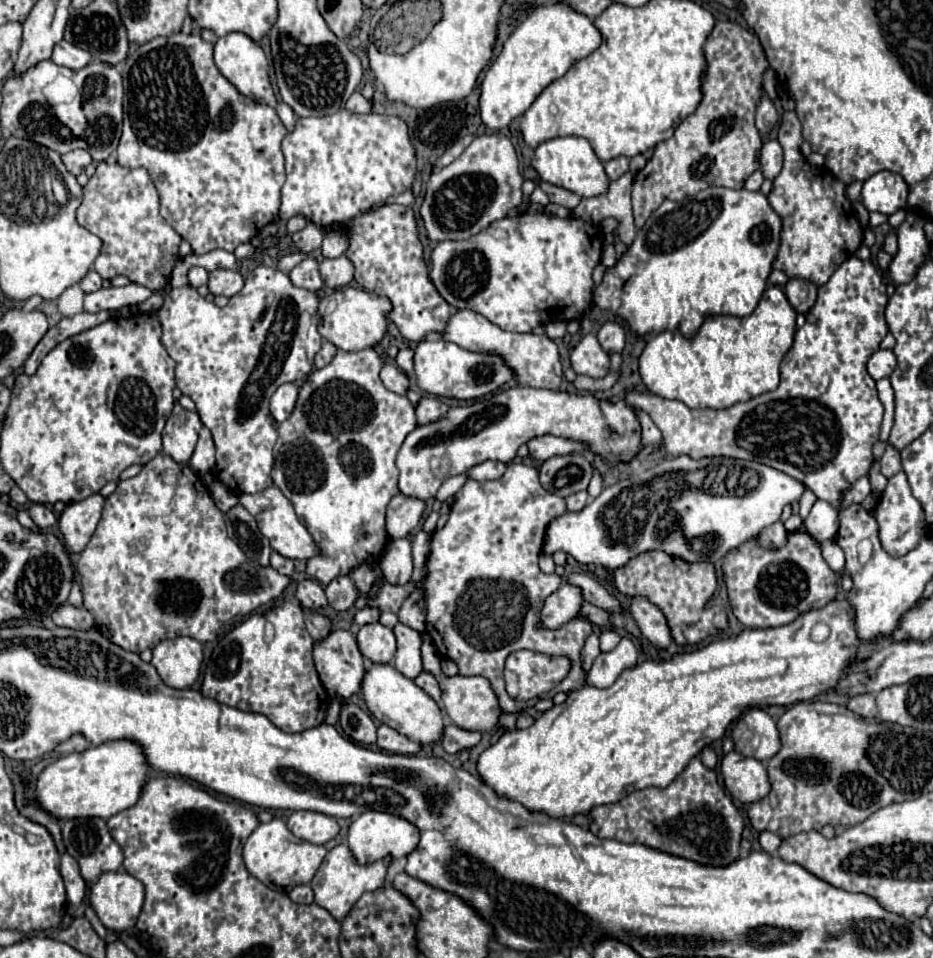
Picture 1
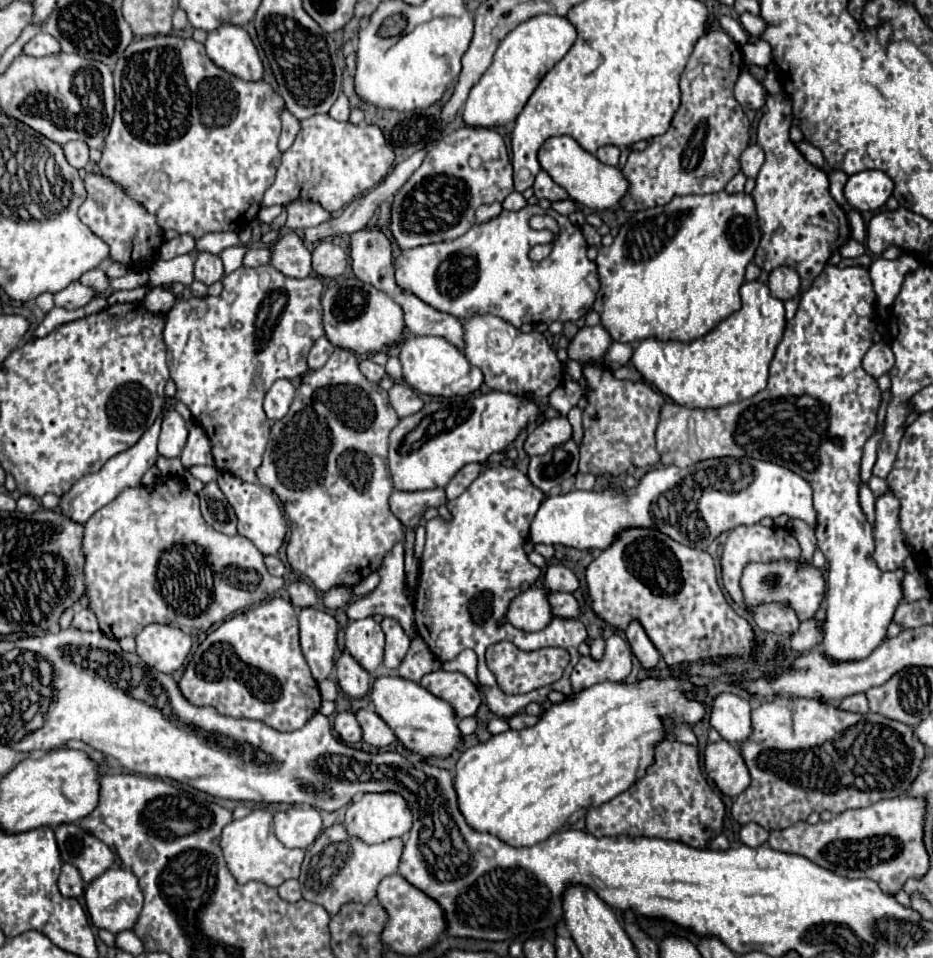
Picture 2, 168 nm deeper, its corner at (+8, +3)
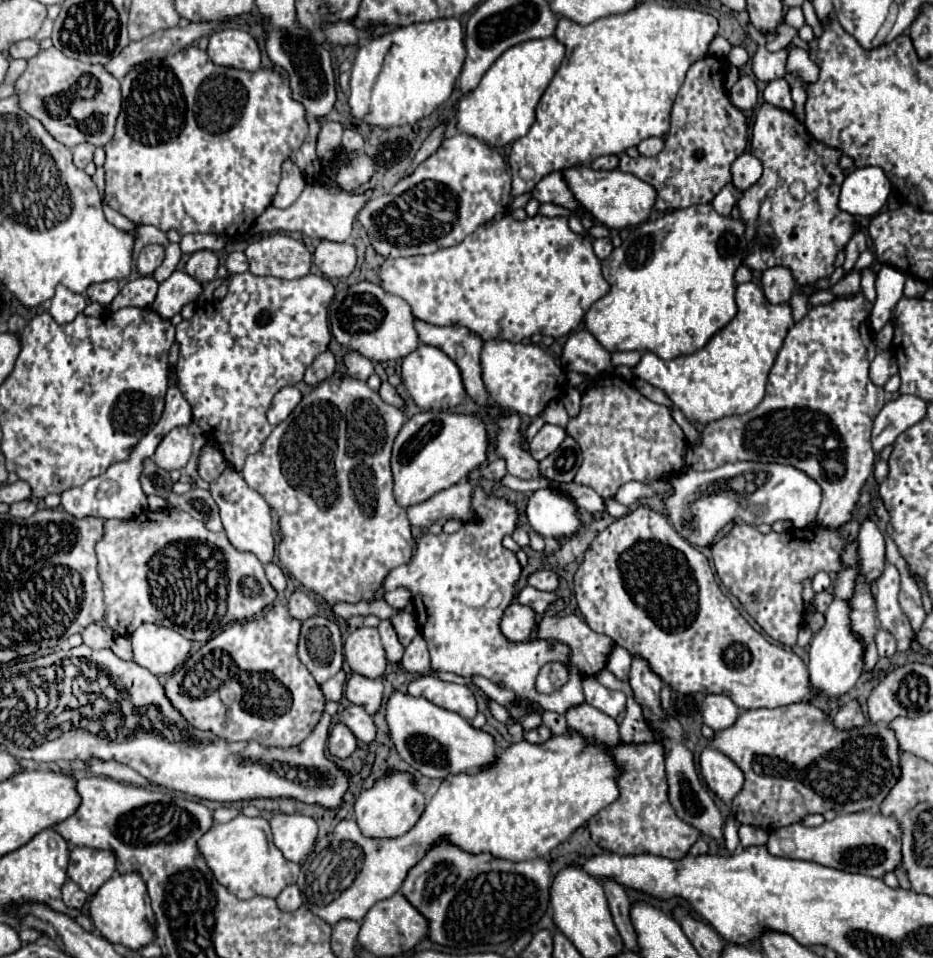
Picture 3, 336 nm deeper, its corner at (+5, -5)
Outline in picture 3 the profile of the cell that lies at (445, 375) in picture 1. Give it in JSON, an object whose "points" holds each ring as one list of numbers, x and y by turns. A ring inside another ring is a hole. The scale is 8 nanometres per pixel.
{"points":[[419,345,413,353,409,353,401,363,401,379,407,387,409,395,421,407,423,411,439,411,447,407,459,405,459,401,465,397,465,389,461,383,461,373,457,365,437,347,431,345]]}

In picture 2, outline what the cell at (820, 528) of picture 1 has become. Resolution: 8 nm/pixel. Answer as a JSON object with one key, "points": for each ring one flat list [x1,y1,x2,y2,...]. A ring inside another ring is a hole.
{"points":[[718,457,706,459,702,463,690,467,676,467,676,465,658,465,652,467,642,475,636,487,632,489,612,489,606,487,602,491,578,491,572,489,566,495,548,495,546,503,538,509,532,525,530,525,530,541,544,543,544,545,564,545,580,551,604,551,608,549,614,539,626,529,658,529,660,533,668,535,670,539,694,547,694,549,708,549,708,545,722,533,730,531,738,525,754,525,764,517,778,517,786,513,788,517,796,517,806,521,810,527,816,527,816,509,812,505,812,487,800,477,794,475,790,469,780,467,770,461,758,461,750,457,734,459,734,457]]}

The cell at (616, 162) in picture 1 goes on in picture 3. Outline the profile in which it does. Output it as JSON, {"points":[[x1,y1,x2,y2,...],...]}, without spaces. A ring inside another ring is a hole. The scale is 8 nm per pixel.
{"points":[[607,155,607,157,595,159,595,161,591,163,591,167,593,167,593,169,609,169,609,171,613,171,613,169,617,169,617,163,619,163,617,155]]}

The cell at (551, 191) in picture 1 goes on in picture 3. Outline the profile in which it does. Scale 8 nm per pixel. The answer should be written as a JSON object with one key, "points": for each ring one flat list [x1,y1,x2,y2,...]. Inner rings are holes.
{"points":[[553,171,549,175,545,175,531,191,531,197,537,199,539,203,553,203,559,205,563,209,569,211,577,211,581,209,581,203,575,199,575,195,571,193,563,171]]}

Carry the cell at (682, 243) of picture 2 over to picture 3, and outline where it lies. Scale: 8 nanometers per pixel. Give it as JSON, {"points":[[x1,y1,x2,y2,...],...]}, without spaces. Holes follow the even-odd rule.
{"points":[[697,205,697,207,687,207,687,209,677,209,677,211,669,211,669,213,663,213,659,215,657,219,653,221,645,221,643,225,637,225,631,229,629,237,613,249,613,253,603,259,603,277,605,281,611,285,609,293,605,297,601,297,599,301,595,301,589,311,585,313,585,327,587,331,609,351,639,351,639,353,645,353,645,351,651,351,655,355,659,355,661,359,675,359,675,357,681,357,681,355,691,355,695,351,699,351,721,327,725,327,733,315,737,313,737,305,735,305,735,281,733,281,733,273,735,269,743,263,745,255,747,255,747,243,745,243,745,235,743,235,743,223,737,219,731,219,731,217,723,217,723,215,717,215,717,211,713,211,711,205]]}

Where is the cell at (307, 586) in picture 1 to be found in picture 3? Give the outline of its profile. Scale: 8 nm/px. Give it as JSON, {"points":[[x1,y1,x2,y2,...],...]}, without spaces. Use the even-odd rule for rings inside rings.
{"points":[[293,591,287,603,287,609,289,609,289,615,299,621,305,621,317,613,317,605,305,591]]}

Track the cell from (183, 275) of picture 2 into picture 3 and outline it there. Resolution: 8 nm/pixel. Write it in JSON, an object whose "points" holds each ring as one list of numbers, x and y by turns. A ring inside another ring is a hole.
{"points":[[137,277,137,279,131,279,127,281,117,297,111,301,109,309,111,311,117,311,117,309,123,309,123,307,151,307,155,299,155,279,153,277]]}

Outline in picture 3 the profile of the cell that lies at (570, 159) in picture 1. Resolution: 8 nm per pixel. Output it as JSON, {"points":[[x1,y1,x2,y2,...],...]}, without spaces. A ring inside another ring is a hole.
{"points":[[577,167,565,169,565,175,569,175,569,187,573,187,573,193,577,195,577,199,581,199,581,205,597,221,601,221,603,225,607,225,611,229,641,225,653,213,653,207,657,201,657,191,653,185,641,181,635,175,623,173,619,169,595,171,591,167,585,167,585,175,583,175,583,169,577,169]]}

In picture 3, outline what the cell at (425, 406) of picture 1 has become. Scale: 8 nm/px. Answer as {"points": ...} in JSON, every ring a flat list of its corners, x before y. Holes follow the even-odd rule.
{"points":[[381,381,381,387,379,387,379,397,385,401,385,403,391,403,395,407,403,407,403,399,397,395,395,387,389,385,389,381]]}

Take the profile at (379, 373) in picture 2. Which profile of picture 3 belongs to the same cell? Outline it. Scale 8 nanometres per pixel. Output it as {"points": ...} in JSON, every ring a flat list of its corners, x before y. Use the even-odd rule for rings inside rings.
{"points":[[349,351,343,355,343,363,347,367,347,375,349,377,355,377,355,379,361,379,361,381,367,381,369,375,373,375,373,363,363,357,361,353,357,351]]}

